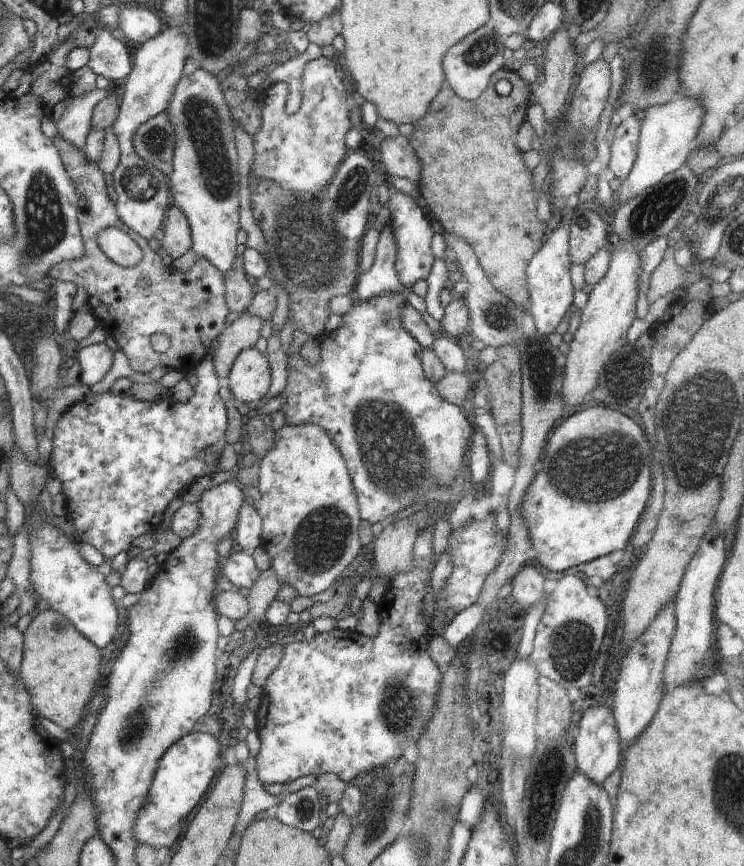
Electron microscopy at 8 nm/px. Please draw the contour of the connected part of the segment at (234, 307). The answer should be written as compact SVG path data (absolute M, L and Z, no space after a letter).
M242 257L234 259L233 269L225 276L225 301L232 318L244 312L255 295L246 280Z

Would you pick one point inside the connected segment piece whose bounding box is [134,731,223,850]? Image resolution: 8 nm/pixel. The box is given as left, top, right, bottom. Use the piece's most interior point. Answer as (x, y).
(183, 775)

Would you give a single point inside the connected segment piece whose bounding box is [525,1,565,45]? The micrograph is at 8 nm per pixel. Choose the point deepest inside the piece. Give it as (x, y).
(549, 17)

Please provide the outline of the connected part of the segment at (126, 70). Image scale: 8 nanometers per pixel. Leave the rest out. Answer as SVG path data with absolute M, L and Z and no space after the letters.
M98 22L97 37L89 50L88 66L98 76L104 76L112 85L127 78L132 70L132 47L116 39Z

